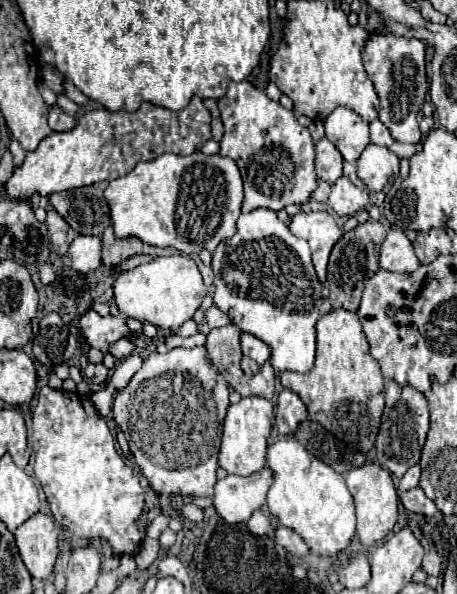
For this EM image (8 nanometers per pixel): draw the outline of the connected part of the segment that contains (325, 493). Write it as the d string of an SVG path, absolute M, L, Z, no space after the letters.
M281 436L273 444L269 444L265 466L273 472L273 484L267 494L267 508L277 518L277 522L295 530L307 542L311 552L319 556L335 556L337 552L345 550L355 536L355 506L343 476L331 470L331 466L327 466L325 462L317 460L295 436Z

